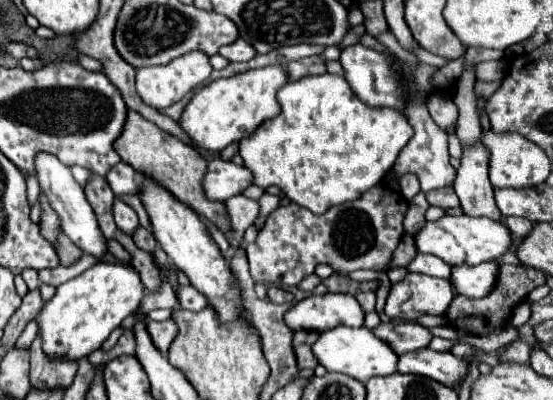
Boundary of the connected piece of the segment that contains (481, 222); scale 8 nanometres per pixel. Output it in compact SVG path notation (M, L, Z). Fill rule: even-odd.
M441 216L435 222L427 222L415 234L415 248L421 254L439 256L449 266L477 266L481 262L493 262L509 248L511 236L503 222L495 222L489 218L471 218L471 216Z

